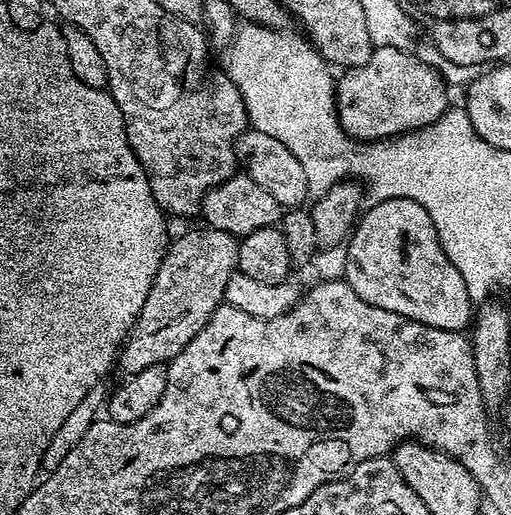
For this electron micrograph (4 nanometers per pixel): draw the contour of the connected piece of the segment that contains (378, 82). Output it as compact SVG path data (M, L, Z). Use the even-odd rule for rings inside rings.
M376 47L369 63L348 69L343 78L338 78L335 106L343 129L351 137L358 141L385 141L413 129L424 129L449 107L442 75L413 54L397 47Z

